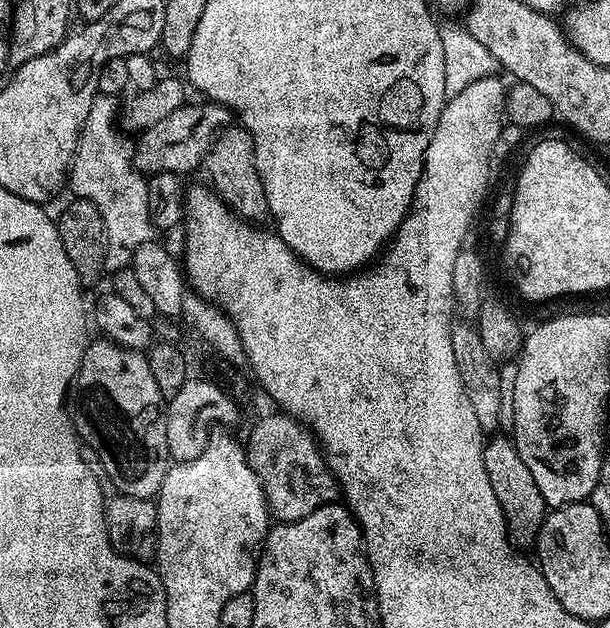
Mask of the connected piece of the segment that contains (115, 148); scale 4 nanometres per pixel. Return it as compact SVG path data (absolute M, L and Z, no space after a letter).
M97 93L91 99L90 110L86 115L86 121L80 130L78 145L75 147L75 155L69 167L68 189L71 189L75 198L90 200L98 213L101 214L104 243L104 270L115 273L127 268L131 264L134 251L139 245L155 240L158 231L154 228L149 217L148 207L148 182L144 173L137 170L132 163L132 148L124 139L125 134L118 128L116 116L118 105L111 94Z

